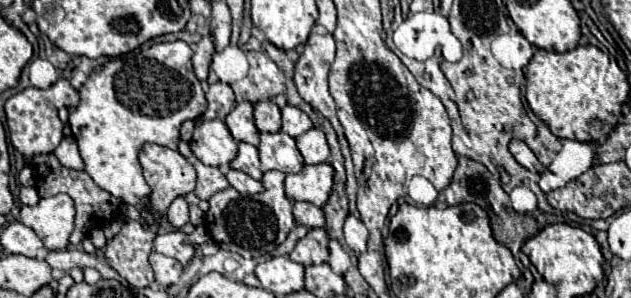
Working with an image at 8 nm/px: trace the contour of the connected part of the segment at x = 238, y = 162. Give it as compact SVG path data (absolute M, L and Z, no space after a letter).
M240 143L240 145L238 145L238 155L236 155L236 159L230 163L230 167L232 167L232 169L238 169L238 171L244 171L246 175L250 175L250 177L256 179L256 181L262 179L258 149L256 149L254 145Z

